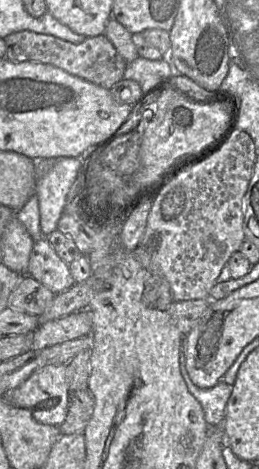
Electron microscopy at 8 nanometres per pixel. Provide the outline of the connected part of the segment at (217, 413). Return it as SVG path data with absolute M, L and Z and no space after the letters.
M184 335L179 353L181 374L186 382L189 392L202 406L207 424L209 426L222 425L233 386L225 383L223 380L220 380L214 387L208 389L202 389L196 386L191 381L186 370L185 351L186 341Z

